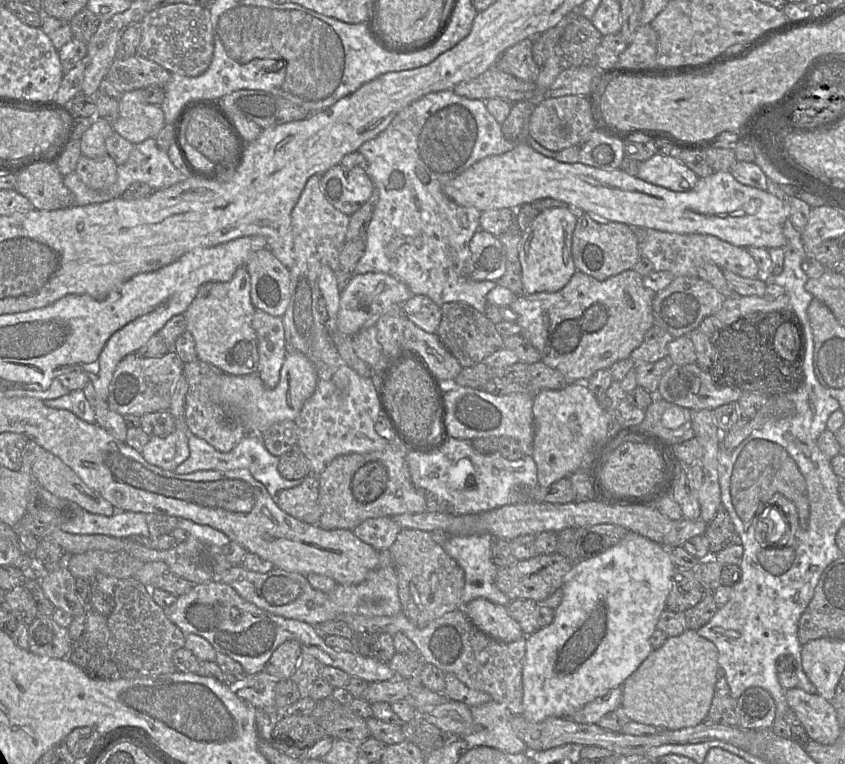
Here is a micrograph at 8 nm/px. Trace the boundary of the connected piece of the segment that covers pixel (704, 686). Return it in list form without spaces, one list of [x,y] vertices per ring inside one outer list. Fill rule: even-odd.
[[[688,630],[665,643],[641,663],[622,685],[621,708],[631,721],[666,730],[694,727],[706,720],[716,691],[718,651],[708,639]]]

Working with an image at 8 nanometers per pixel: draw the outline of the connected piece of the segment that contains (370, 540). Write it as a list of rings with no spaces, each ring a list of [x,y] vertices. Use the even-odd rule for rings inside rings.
[[[389,517],[371,518],[355,527],[352,532],[361,541],[377,551],[389,549],[402,528]]]

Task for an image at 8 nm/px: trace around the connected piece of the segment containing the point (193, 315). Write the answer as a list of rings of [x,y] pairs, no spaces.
[[[241,266],[228,282],[203,284],[183,313],[186,331],[192,334],[195,341],[198,360],[218,368],[224,374],[244,376],[258,373],[258,342],[252,326],[256,308],[252,304],[250,292],[250,275],[246,267]]]

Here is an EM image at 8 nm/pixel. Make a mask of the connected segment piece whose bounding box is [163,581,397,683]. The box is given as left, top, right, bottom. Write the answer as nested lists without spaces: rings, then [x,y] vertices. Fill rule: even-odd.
[[[210,581],[193,585],[189,593],[179,596],[170,607],[163,609],[167,618],[178,626],[184,635],[196,634],[205,638],[216,652],[238,662],[246,675],[263,671],[279,645],[287,640],[296,640],[304,651],[314,656],[323,666],[339,668],[348,675],[359,677],[368,683],[397,678],[388,663],[355,652],[333,649],[325,644],[324,636],[315,626],[262,610],[243,599],[230,585],[222,582]]]

